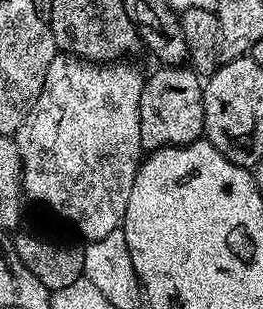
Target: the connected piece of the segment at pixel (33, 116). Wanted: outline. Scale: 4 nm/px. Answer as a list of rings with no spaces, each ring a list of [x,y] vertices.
[[[55,55],[48,63],[44,87],[36,103],[20,123],[16,140],[22,160],[22,191],[27,198],[43,201],[54,213],[71,221],[87,242],[104,239],[120,228],[132,183],[144,156],[140,139],[140,95],[144,73],[119,59],[113,63],[94,63],[73,55]]]

